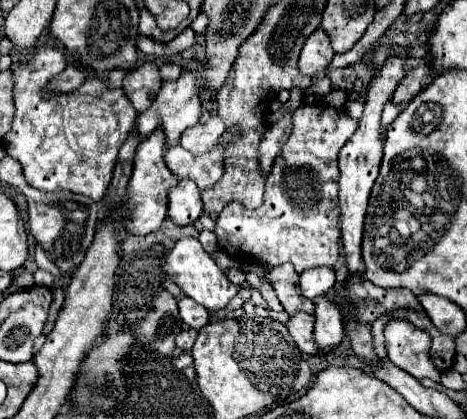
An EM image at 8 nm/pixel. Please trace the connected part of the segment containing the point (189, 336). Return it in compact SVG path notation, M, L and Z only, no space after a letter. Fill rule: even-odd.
M187 329L187 331L181 331L177 335L177 347L183 349L183 351L191 351L193 343L195 343L195 337L197 337L197 331L195 329Z

